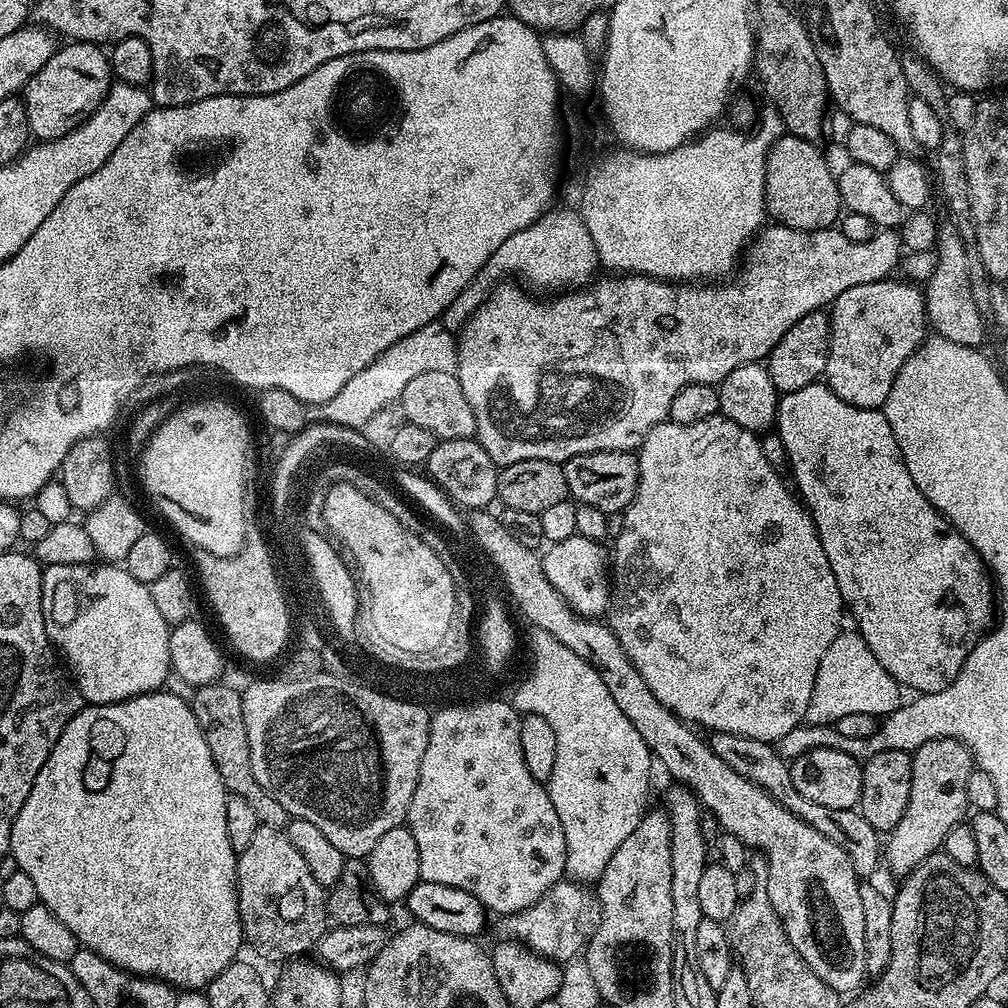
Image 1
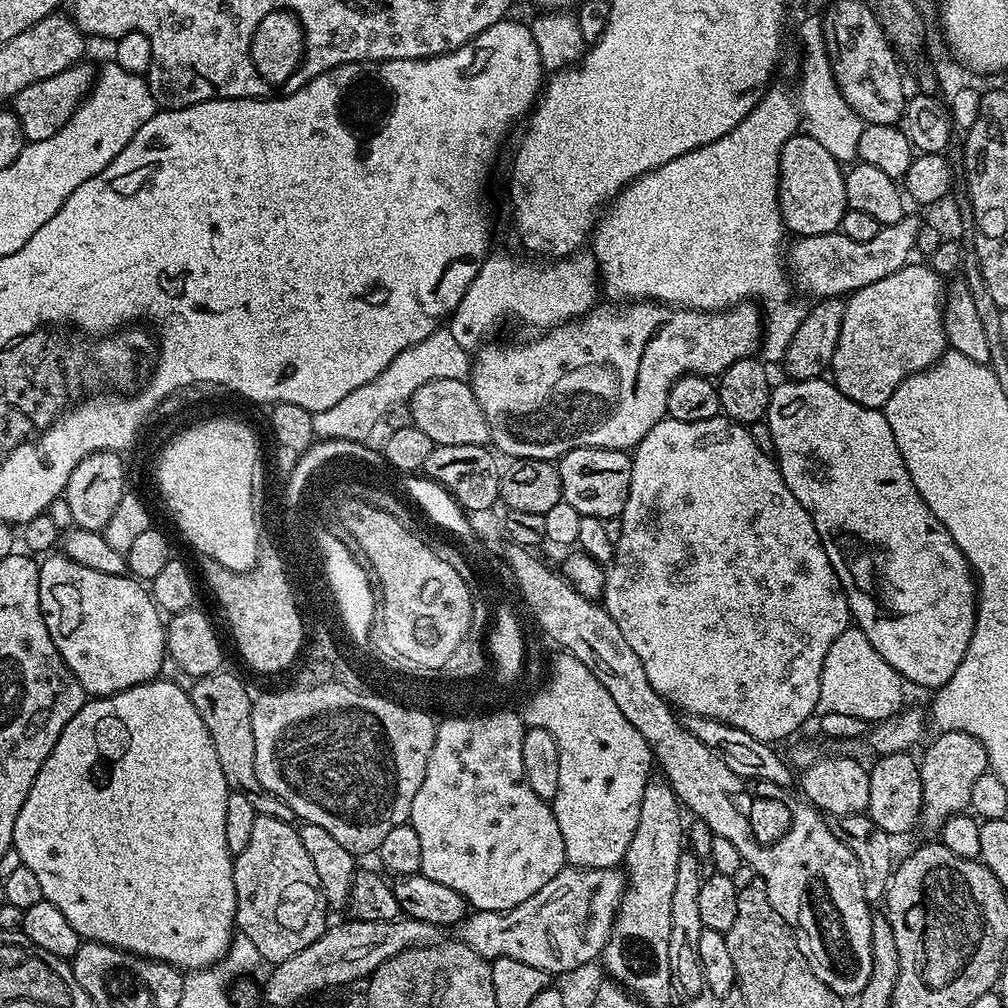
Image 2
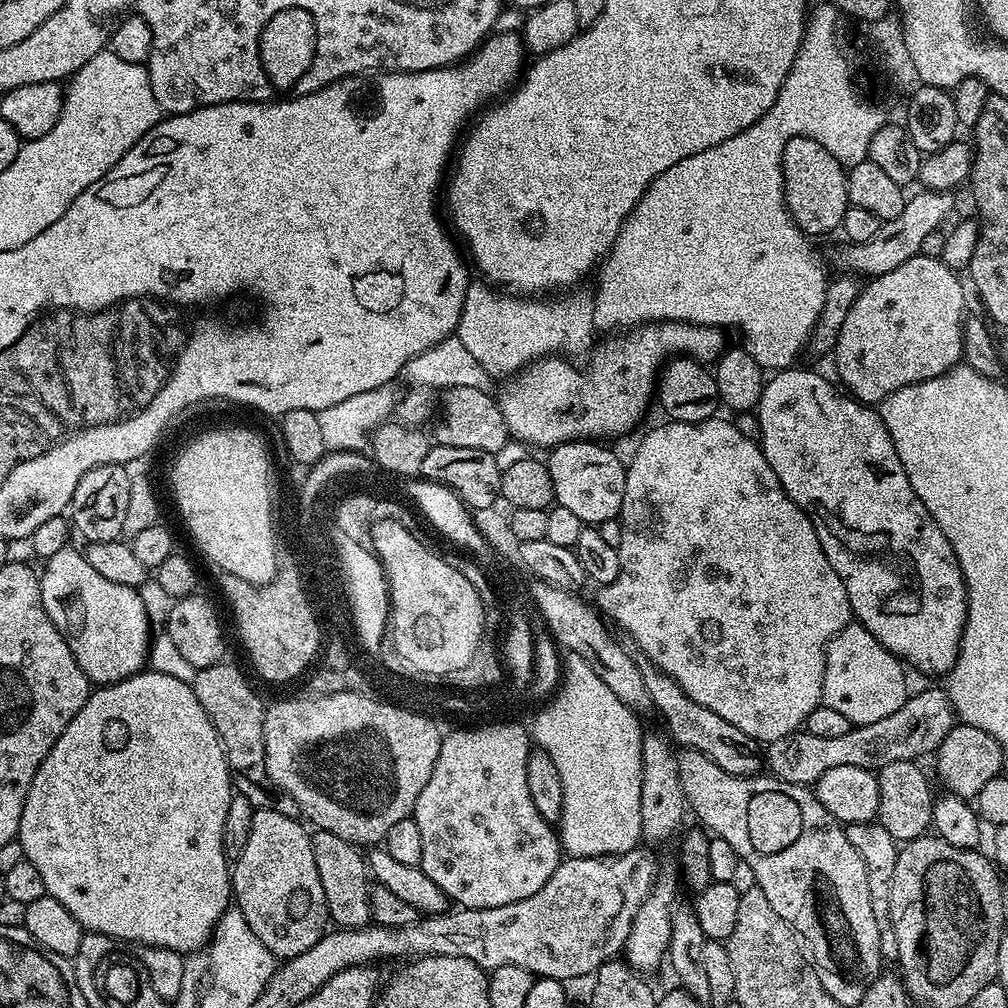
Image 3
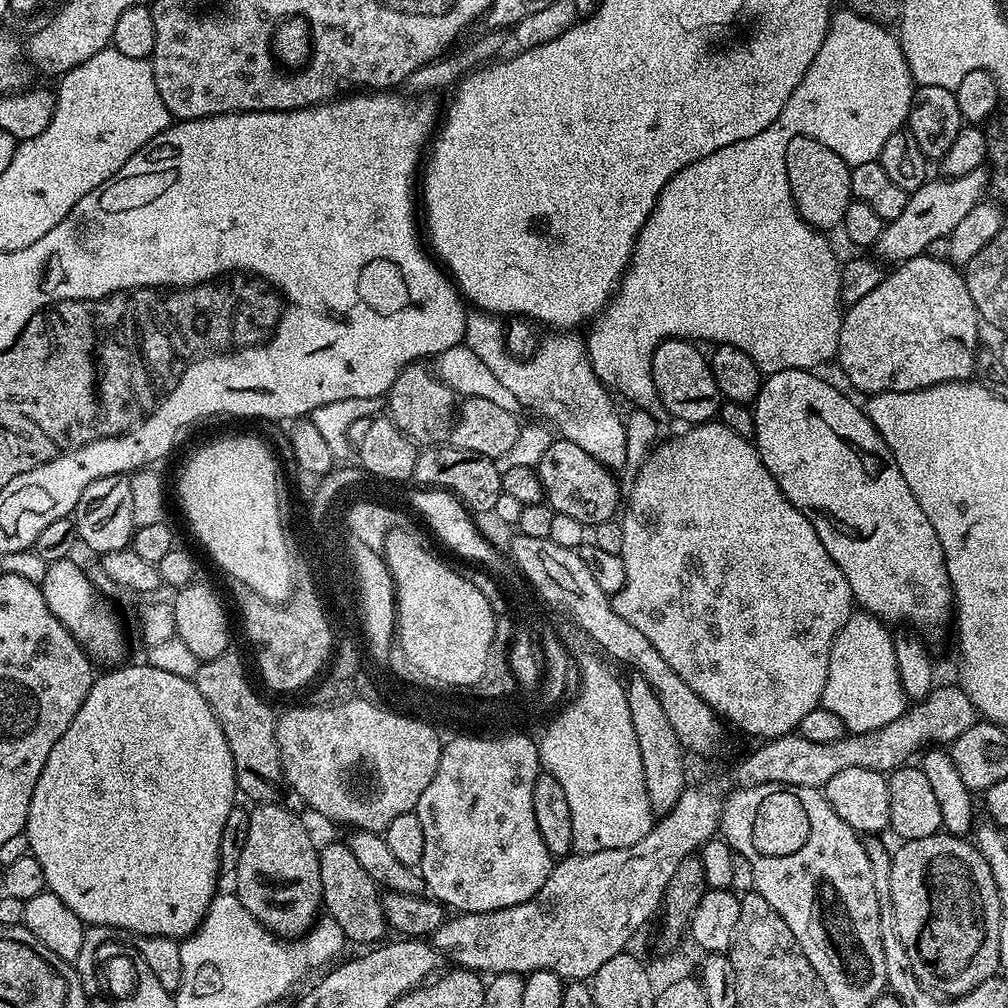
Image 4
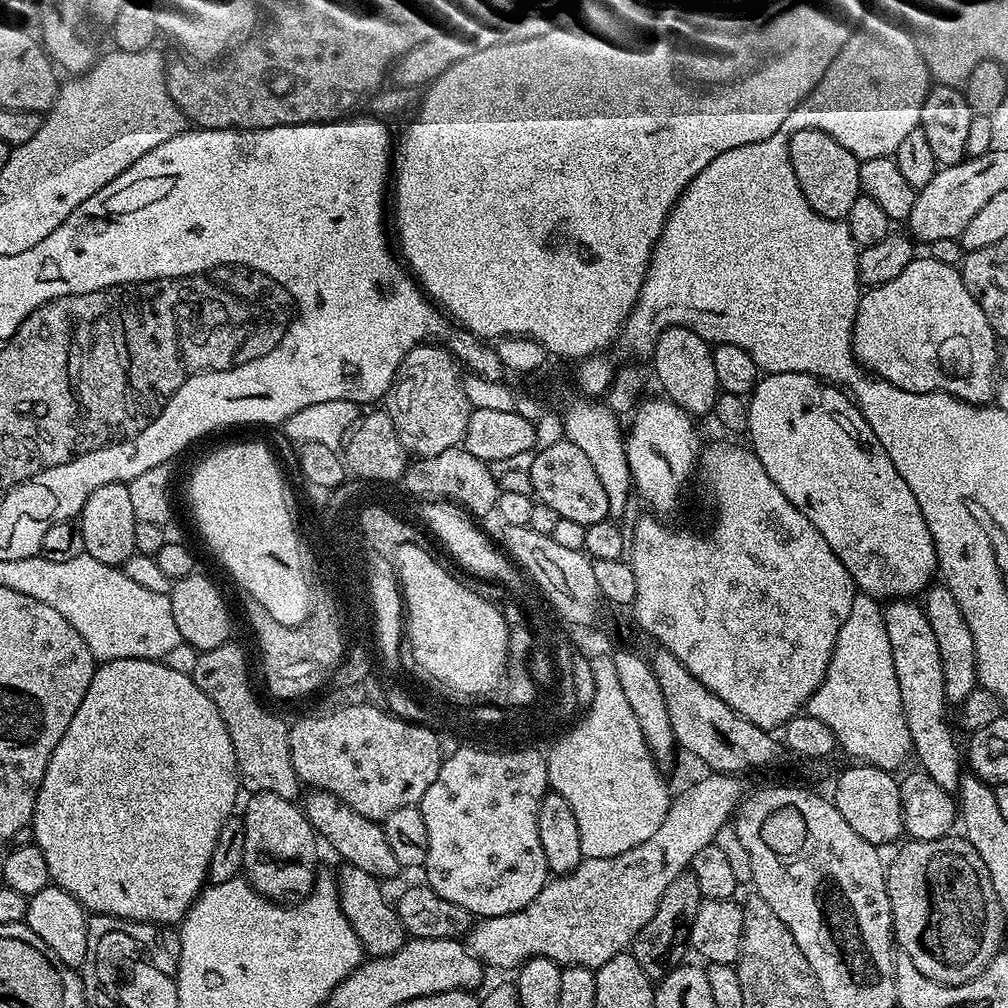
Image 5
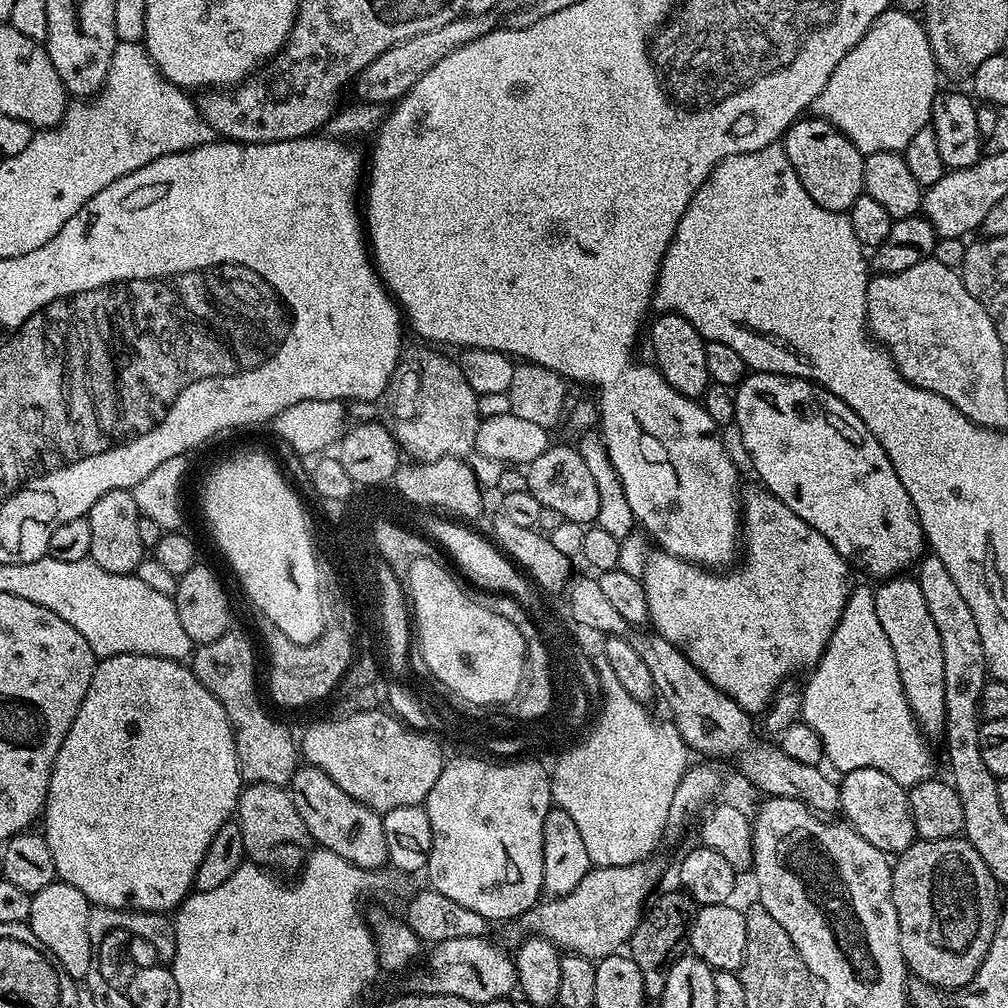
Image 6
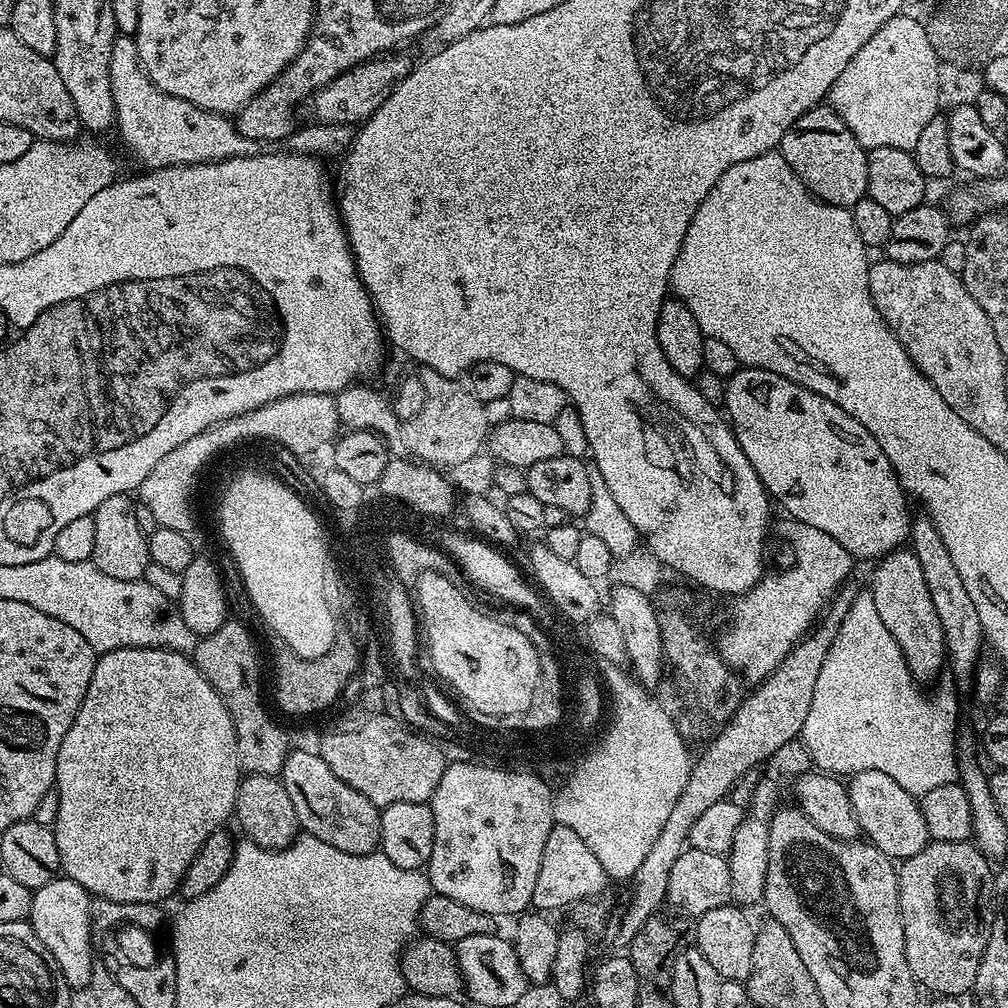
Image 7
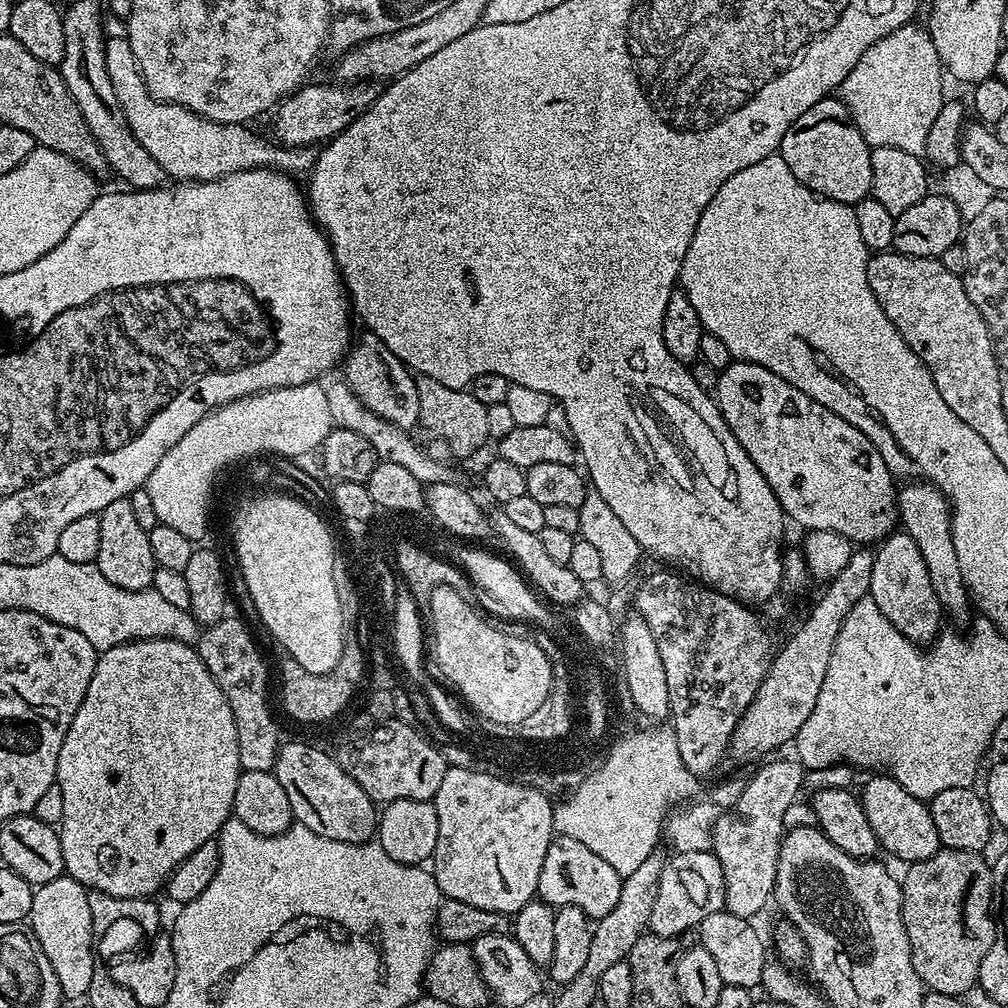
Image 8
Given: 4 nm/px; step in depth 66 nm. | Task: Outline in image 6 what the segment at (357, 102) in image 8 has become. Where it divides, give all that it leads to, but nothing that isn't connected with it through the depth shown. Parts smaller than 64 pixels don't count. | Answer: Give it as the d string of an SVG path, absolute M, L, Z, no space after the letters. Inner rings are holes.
M493 13L462 14L445 26L440 26L438 30L426 30L426 34L414 34L414 38L406 38L390 46L390 50L378 54L378 58L374 58L374 62L370 62L366 70L356 75L355 99L365 104L382 105L399 100L408 93L410 86L414 86L414 82L418 82L418 78L422 78L422 74L426 74L426 70L430 70L430 66L442 62L442 58L454 50L495 31L498 21L494 17Z

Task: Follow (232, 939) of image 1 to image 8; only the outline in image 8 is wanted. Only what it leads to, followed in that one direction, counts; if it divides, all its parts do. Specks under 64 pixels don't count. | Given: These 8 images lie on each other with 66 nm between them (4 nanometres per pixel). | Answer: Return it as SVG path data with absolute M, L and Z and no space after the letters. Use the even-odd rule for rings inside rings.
M156 637L153 640L132 640L114 646L99 653L94 666L94 678L90 678L90 686L86 686L86 698L82 698L82 706L78 706L78 714L74 714L74 722L70 722L70 730L66 730L66 738L62 738L62 750L58 750L58 770L55 787L60 788L60 824L58 831L62 842L62 858L64 871L94 891L105 891L106 894L118 898L155 897L164 887L177 866L202 842L213 839L220 827L232 816L234 802L234 786L238 786L241 774L238 758L238 730L234 730L234 714L230 714L230 706L210 670L202 662L195 647L180 641Z

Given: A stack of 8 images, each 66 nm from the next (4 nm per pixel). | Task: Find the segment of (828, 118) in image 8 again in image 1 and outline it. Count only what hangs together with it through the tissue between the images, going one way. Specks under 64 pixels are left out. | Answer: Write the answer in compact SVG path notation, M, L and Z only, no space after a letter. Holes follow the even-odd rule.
M785 134L768 150L764 207L773 221L787 228L803 232L831 228L842 215L837 173L834 168L832 172L827 158L816 148L815 143Z

